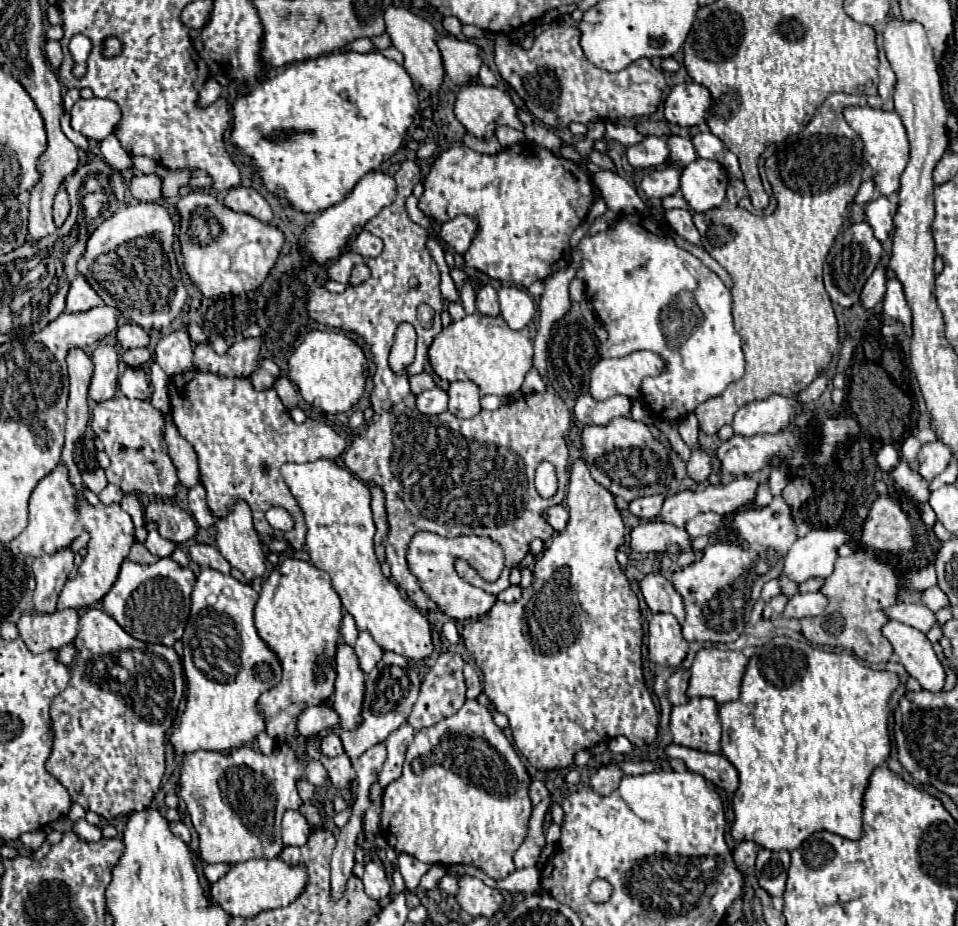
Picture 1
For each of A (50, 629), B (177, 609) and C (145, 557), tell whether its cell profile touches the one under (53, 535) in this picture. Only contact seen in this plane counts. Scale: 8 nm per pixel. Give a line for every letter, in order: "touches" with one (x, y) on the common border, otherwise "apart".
A: touches (69, 608)
B: touches (115, 580)
C: touches (130, 549)

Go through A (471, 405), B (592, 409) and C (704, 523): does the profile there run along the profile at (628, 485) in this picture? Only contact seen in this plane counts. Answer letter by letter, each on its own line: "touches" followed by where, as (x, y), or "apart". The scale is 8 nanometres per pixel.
A: apart
B: touches (604, 424)
C: apart

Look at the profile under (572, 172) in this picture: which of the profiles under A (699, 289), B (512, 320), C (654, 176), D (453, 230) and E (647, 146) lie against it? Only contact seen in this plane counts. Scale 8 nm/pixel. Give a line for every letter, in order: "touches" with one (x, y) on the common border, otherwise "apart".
A: touches (571, 256)
B: touches (515, 285)
C: apart
D: touches (475, 223)
E: apart

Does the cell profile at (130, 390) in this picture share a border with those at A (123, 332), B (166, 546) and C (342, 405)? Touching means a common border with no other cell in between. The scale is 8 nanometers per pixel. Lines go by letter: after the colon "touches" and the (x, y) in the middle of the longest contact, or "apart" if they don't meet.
A: apart
B: apart
C: apart

